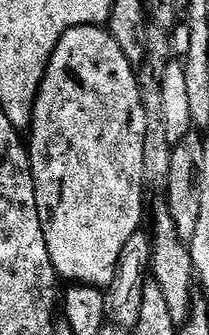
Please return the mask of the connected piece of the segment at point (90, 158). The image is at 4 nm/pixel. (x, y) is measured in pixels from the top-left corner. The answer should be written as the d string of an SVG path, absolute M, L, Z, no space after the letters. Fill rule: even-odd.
M80 25L67 30L63 39L59 39L49 60L43 83L39 87L29 135L27 148L35 183L37 206L43 218L47 251L51 255L51 263L55 267L58 278L65 283L108 287L117 277L117 265L121 262L123 247L127 247L127 239L131 239L131 235L135 235L142 228L141 212L145 209L145 189L147 190L143 167L143 135L147 135L147 119L141 98L141 88L137 82L137 69L127 59L127 55L123 55L123 50L119 48L119 43L115 43L108 28L99 25Z

